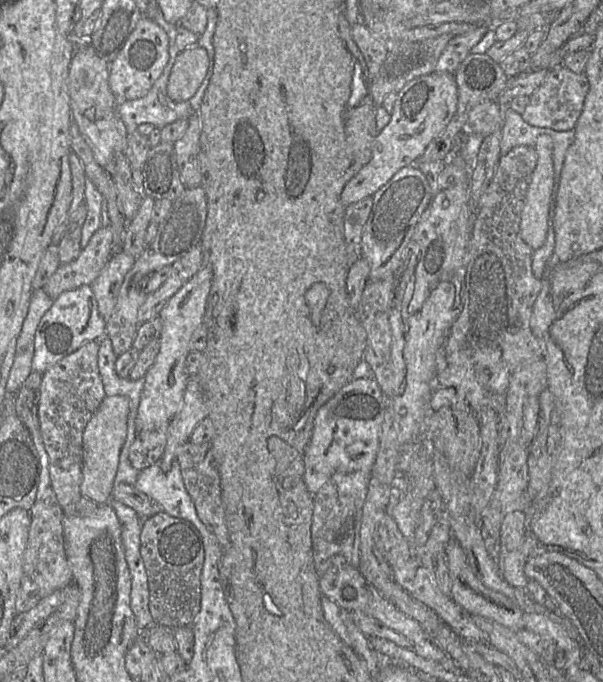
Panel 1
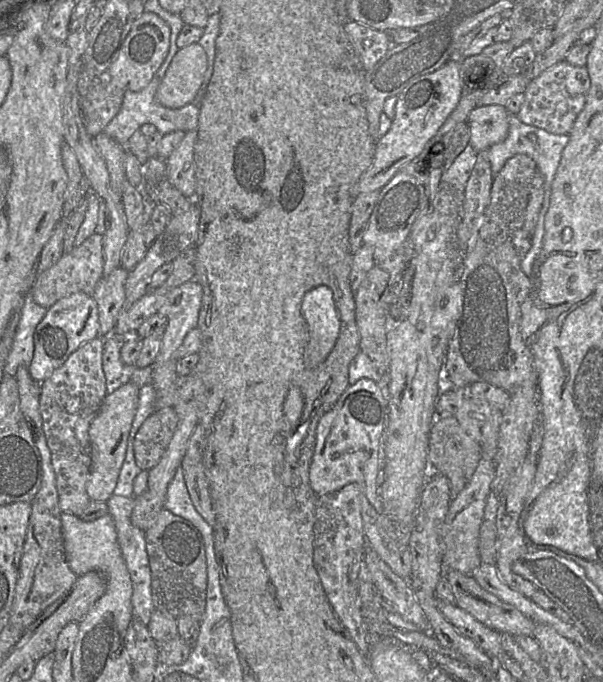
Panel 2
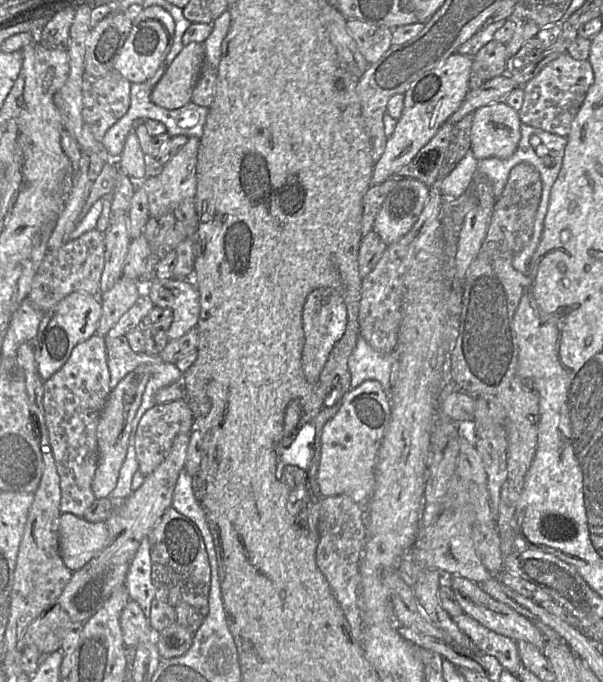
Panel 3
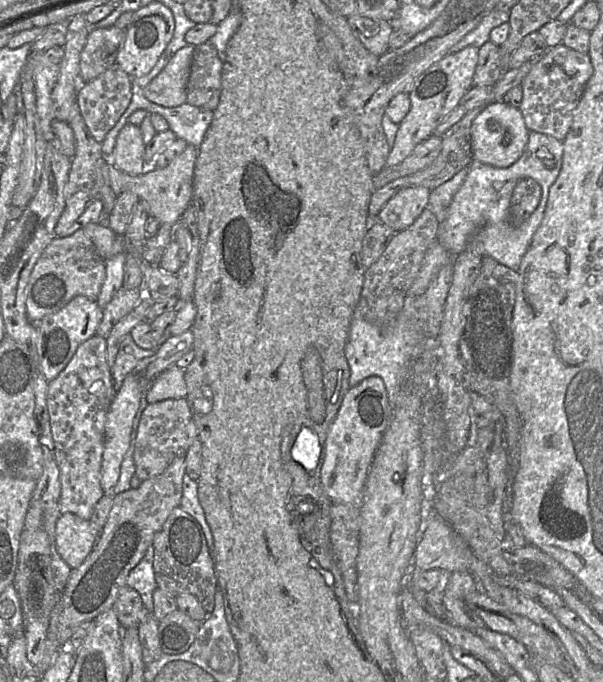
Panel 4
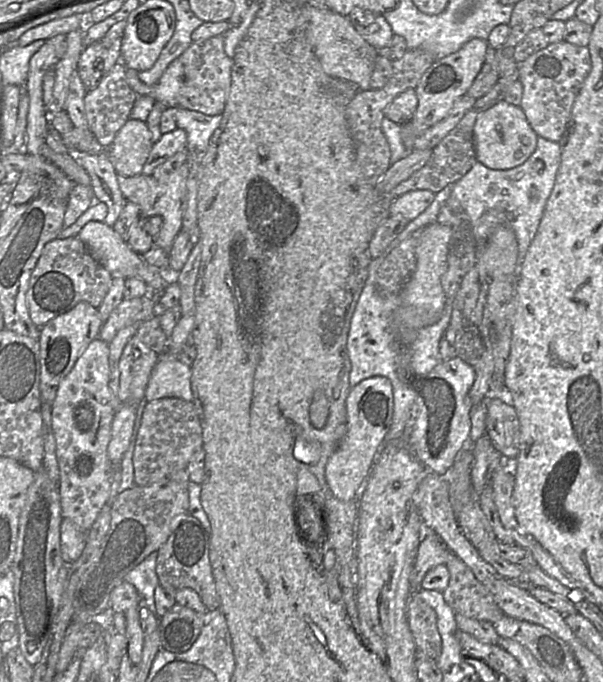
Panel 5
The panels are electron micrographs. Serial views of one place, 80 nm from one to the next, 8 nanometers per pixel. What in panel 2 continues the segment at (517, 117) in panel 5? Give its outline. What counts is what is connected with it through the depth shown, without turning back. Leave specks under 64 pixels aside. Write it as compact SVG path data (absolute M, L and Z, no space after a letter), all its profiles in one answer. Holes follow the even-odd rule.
M503 105L475 107L468 116L470 144L477 153L503 141L509 131L509 111Z

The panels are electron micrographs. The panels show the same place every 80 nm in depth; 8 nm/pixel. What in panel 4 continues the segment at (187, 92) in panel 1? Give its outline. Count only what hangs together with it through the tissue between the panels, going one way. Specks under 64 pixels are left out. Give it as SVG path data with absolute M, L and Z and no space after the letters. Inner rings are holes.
M195 46L179 49L164 69L144 88L144 96L162 107L177 107L186 102L187 83Z

